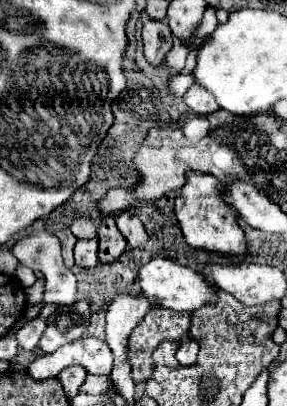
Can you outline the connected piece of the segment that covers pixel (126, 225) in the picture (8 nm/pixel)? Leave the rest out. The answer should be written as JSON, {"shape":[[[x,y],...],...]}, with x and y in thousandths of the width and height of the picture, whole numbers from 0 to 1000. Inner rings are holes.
{"shape":[[[449,525],[415,530],[415,534],[408,534],[408,559],[415,559],[422,579],[443,589],[443,603],[449,603],[456,613],[491,608],[491,603],[519,589],[512,564],[498,559],[491,539],[470,534],[470,530],[449,530]]]}

